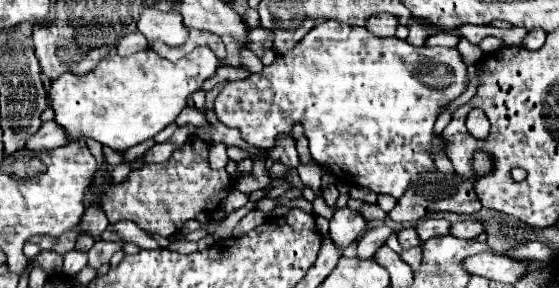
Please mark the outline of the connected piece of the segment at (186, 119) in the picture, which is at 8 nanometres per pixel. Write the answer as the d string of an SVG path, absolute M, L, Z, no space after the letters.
M185 108L185 110L181 110L181 114L177 116L175 124L177 124L177 126L193 124L193 126L197 128L197 132L209 130L209 124L207 124L207 120L205 120L205 114L203 114L201 110L197 110L197 108Z

